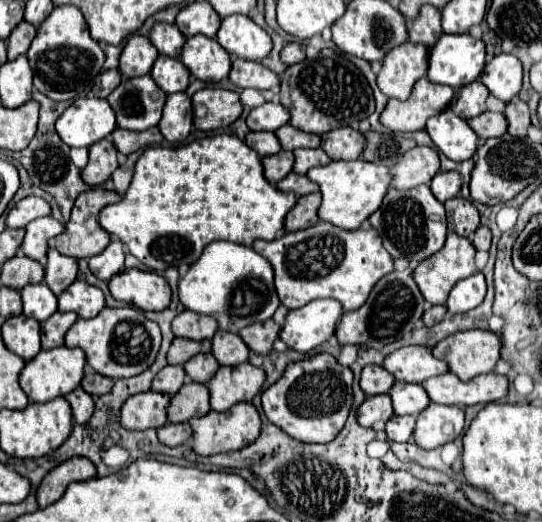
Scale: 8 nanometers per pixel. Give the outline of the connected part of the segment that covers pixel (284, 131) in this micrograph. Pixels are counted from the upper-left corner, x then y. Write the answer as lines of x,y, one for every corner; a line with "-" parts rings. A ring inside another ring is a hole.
284,124
274,132
282,144
282,150
296,150
296,148
320,148
320,136
300,132
290,124

